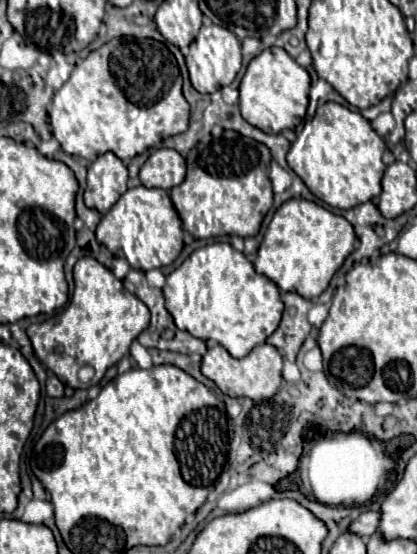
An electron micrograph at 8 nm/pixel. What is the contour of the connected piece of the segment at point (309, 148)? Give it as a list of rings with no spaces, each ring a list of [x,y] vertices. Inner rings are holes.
[[[326,102],[318,106],[314,118],[304,124],[302,132],[292,142],[290,152],[288,152],[288,166],[302,178],[308,190],[320,200],[324,200],[326,204],[334,208],[354,208],[380,194],[382,190],[380,182],[382,182],[382,174],[386,168],[382,162],[384,150],[386,150],[384,140],[376,134],[376,130],[370,126],[370,122],[362,114],[352,112],[346,106],[340,106],[336,102]]]

